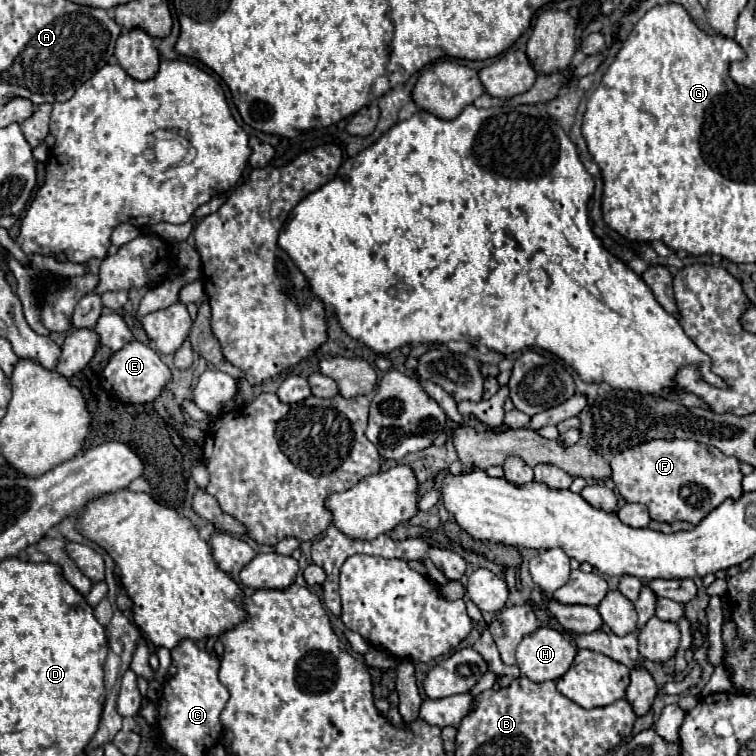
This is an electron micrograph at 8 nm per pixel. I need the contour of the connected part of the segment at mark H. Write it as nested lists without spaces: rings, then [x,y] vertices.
[[[539,628],[517,646],[517,666],[521,676],[533,682],[557,680],[569,670],[575,654],[577,648],[561,632]]]

